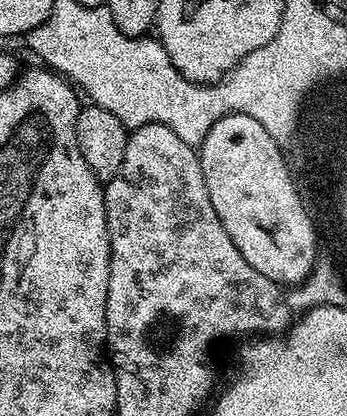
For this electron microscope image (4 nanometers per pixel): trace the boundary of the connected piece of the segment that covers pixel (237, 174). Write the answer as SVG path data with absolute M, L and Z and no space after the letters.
M231 113L210 131L206 131L206 139L198 147L202 175L206 179L206 191L210 191L210 203L214 203L214 211L218 211L218 219L222 219L222 227L226 227L226 235L234 239L234 247L242 251L242 259L254 267L254 271L266 275L275 285L291 287L301 285L310 275L310 271L318 263L316 257L316 229L312 226L312 217L308 214L305 198L300 196L292 173L285 161L285 154L275 139L258 123L258 119L250 119L250 115Z

